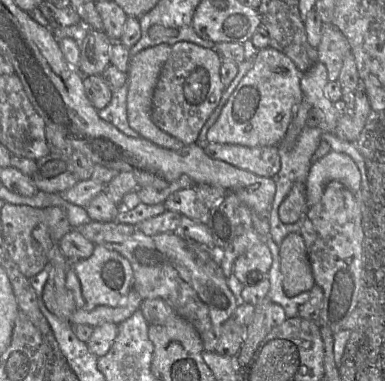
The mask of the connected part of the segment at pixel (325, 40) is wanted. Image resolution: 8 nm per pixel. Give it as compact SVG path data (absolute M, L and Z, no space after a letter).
M323 24L317 50L318 61L326 67L329 81L336 82L344 58L351 52L349 42L333 24Z

